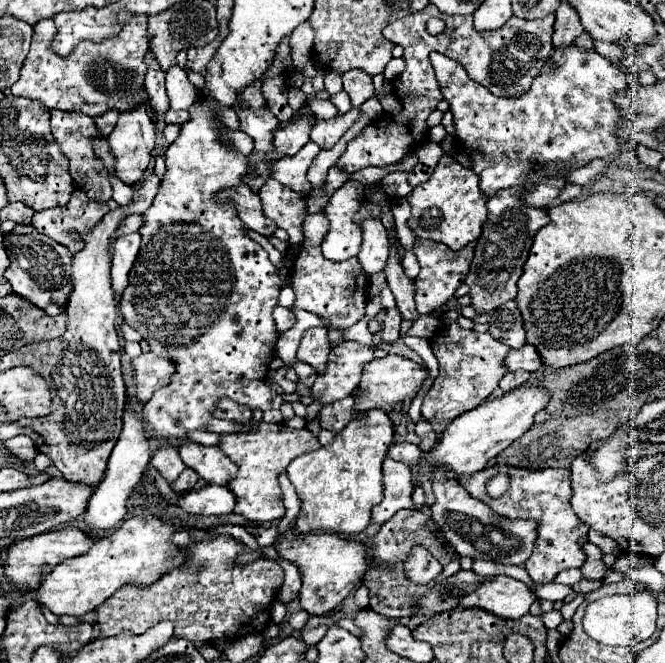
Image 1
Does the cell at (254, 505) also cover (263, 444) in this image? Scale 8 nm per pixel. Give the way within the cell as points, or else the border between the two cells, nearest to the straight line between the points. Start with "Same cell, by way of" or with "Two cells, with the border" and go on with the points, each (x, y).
Same cell, by way of (256, 503), (251, 497), (258, 475)

